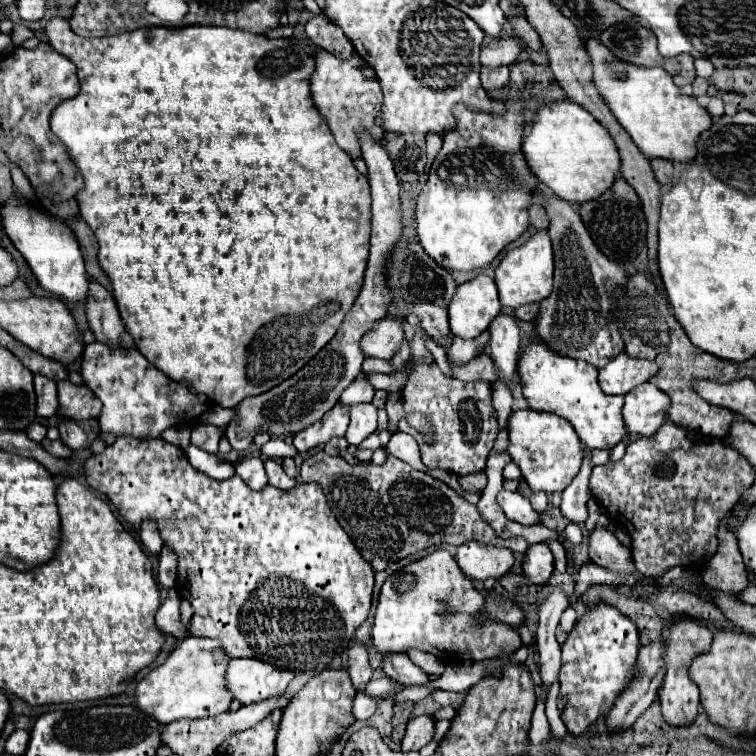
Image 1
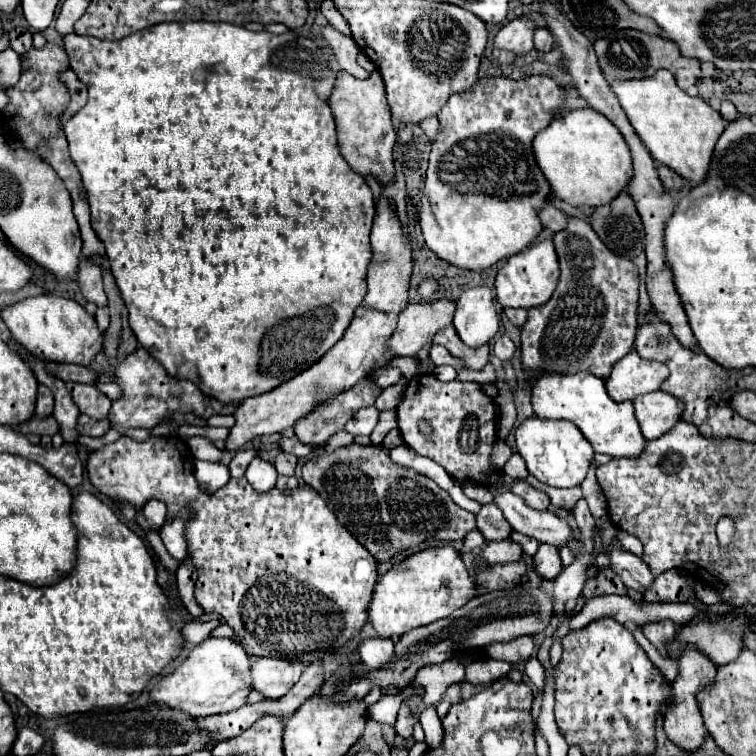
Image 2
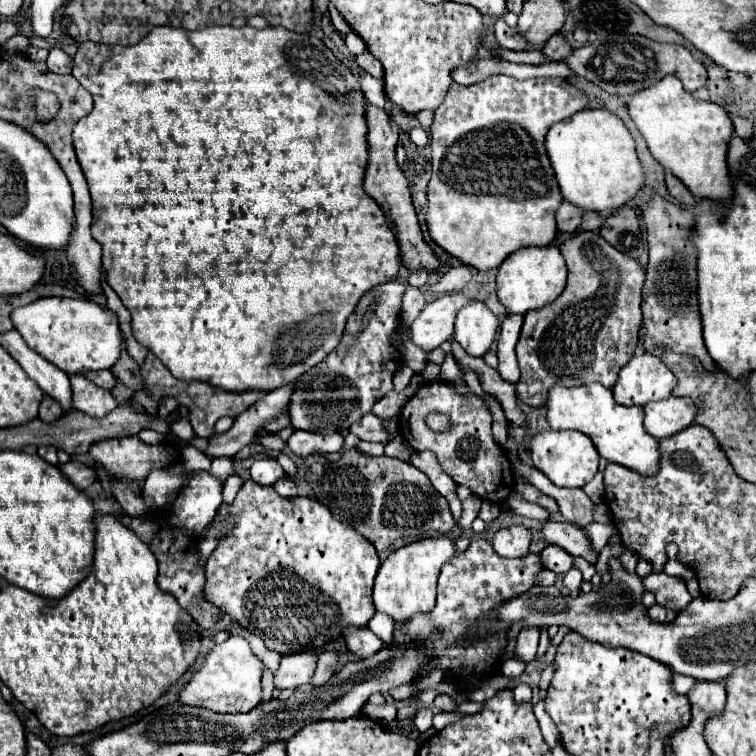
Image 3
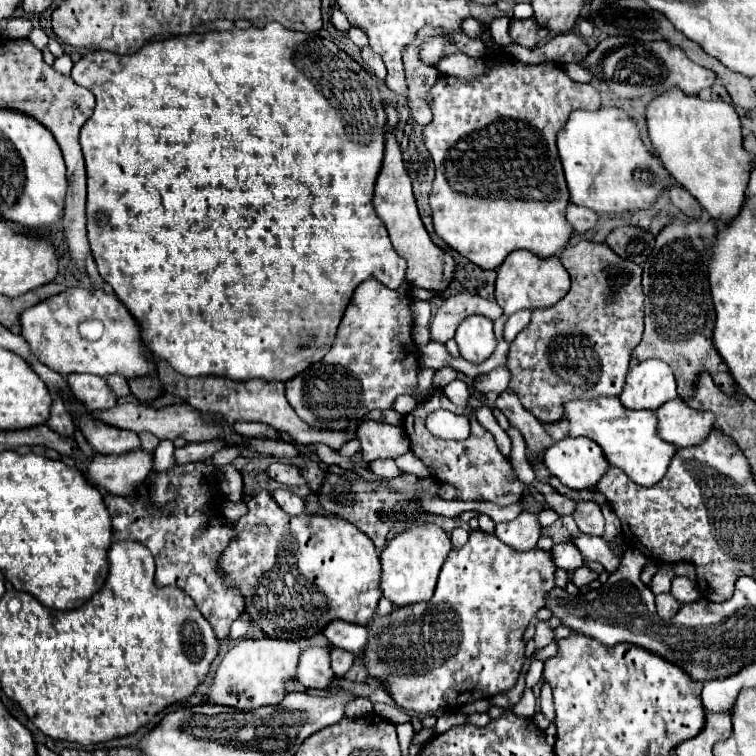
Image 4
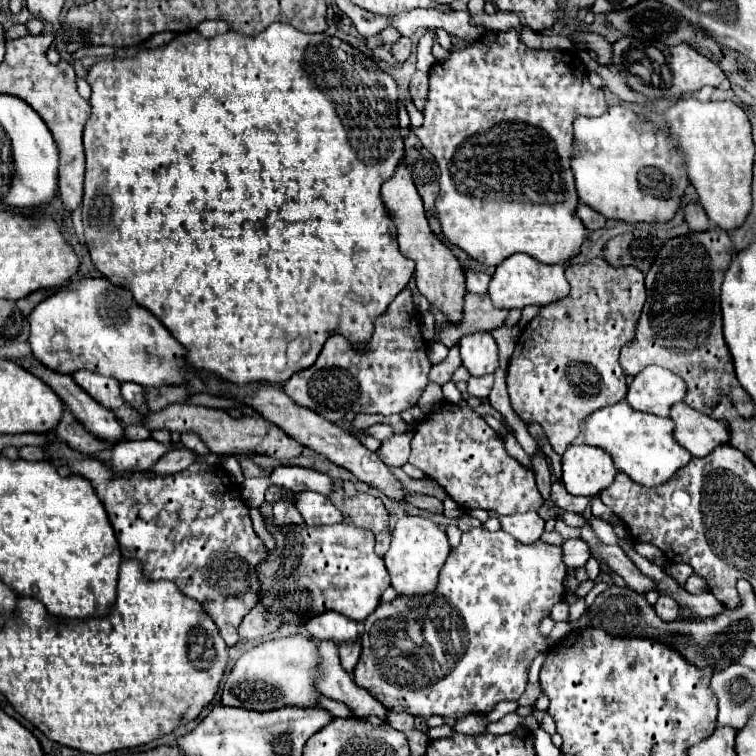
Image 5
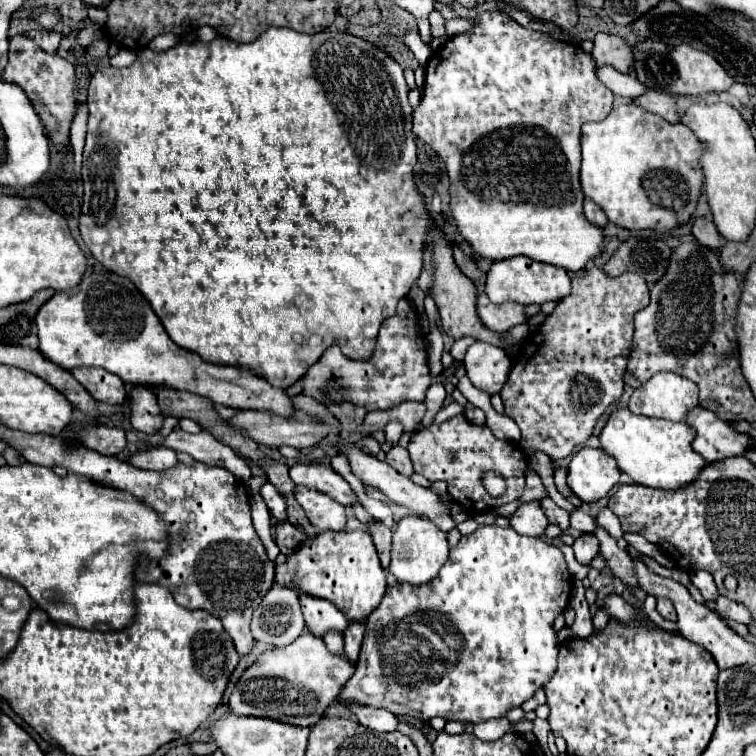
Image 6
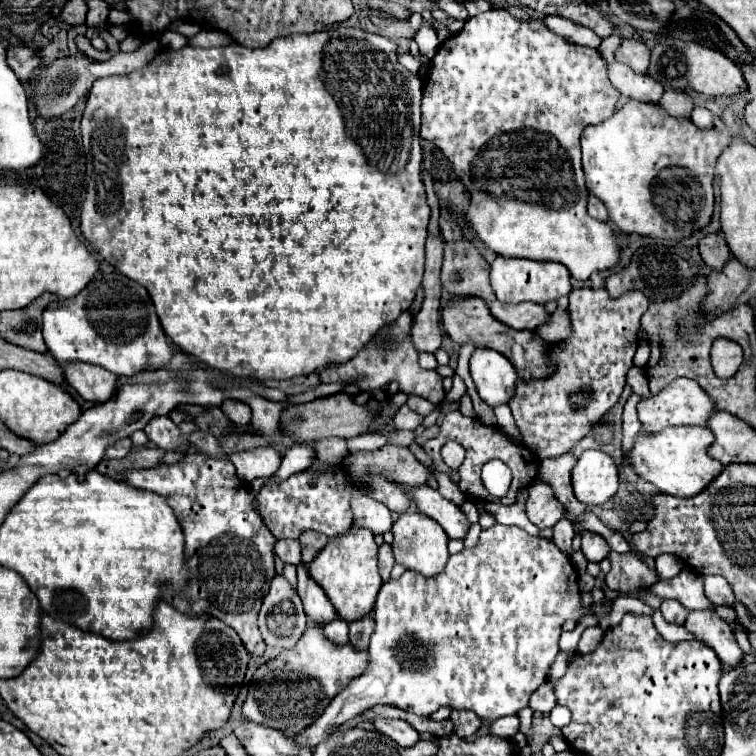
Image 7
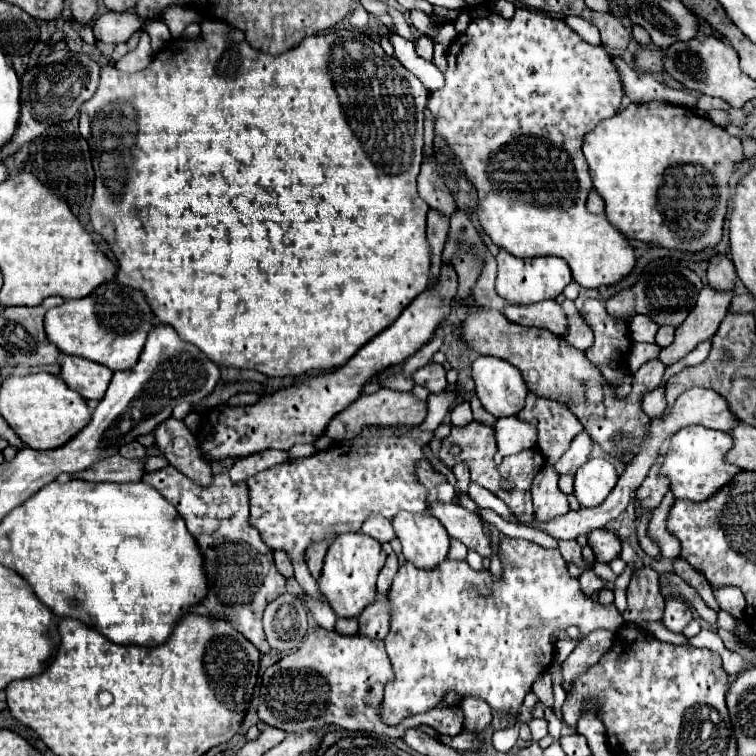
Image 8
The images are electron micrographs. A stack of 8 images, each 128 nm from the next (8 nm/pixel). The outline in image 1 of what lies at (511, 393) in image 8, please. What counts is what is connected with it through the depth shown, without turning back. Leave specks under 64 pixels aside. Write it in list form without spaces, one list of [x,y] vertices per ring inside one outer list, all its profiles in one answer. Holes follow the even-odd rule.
[[[478,274],[460,284],[448,304],[450,332],[458,338],[476,338],[490,326],[500,308],[502,304],[494,278]]]

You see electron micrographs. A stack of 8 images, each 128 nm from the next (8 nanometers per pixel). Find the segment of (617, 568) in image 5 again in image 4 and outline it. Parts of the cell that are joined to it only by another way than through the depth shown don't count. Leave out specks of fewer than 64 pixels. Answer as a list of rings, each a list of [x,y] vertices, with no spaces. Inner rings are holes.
[[[580,534],[576,538],[572,538],[572,544],[580,550],[580,554],[584,556],[584,560],[590,562],[600,562],[608,572],[616,570],[620,558],[612,554],[612,550],[608,548],[608,542],[604,542],[600,536],[590,536],[590,534]]]

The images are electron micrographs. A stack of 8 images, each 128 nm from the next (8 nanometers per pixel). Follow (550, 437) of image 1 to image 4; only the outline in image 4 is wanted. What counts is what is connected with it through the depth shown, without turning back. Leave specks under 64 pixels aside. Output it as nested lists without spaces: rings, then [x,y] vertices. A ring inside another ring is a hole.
[[[564,438],[546,448],[544,466],[572,490],[594,488],[608,470],[604,452],[590,438]]]

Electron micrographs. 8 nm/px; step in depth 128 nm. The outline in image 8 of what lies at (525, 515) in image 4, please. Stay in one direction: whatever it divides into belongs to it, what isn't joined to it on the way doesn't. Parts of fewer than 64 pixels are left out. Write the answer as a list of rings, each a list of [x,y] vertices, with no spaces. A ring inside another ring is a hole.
[[[544,466],[534,476],[532,500],[534,500],[534,518],[538,522],[554,520],[570,510],[566,494],[558,488],[558,474],[554,472],[552,466]]]

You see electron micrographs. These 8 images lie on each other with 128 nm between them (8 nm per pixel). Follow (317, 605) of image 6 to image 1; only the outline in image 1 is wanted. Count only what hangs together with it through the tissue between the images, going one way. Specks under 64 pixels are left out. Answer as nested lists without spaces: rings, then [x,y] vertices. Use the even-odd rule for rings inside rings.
[[[388,654],[382,658],[382,670],[404,686],[432,686],[434,680],[428,672],[416,666],[406,654]]]

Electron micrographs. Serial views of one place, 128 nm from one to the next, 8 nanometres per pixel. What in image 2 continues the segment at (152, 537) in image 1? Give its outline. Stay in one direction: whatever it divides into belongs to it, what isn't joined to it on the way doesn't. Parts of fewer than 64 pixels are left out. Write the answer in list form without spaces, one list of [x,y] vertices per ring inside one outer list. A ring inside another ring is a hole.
[[[152,500],[148,502],[148,506],[142,508],[142,514],[146,518],[146,524],[152,528],[152,530],[160,530],[166,522],[166,506],[158,500]]]

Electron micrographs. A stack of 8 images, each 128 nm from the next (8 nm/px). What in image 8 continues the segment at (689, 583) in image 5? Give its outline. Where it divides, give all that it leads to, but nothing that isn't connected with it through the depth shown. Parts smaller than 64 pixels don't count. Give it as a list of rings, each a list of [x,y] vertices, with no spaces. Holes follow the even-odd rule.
[[[720,586],[720,588],[712,588],[712,592],[714,592],[714,598],[718,600],[722,610],[726,610],[734,618],[742,620],[746,602],[744,602],[744,596],[742,596],[742,592],[738,588],[734,588],[734,586]]]

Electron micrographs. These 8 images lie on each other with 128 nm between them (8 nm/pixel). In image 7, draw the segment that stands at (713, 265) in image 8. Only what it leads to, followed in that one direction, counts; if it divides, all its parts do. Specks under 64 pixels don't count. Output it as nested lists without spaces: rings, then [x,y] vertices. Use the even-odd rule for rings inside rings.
[[[720,232],[718,234],[706,234],[700,240],[698,250],[700,250],[704,264],[714,268],[714,270],[720,270],[726,264],[726,260],[730,258],[730,248],[728,248],[728,244]]]

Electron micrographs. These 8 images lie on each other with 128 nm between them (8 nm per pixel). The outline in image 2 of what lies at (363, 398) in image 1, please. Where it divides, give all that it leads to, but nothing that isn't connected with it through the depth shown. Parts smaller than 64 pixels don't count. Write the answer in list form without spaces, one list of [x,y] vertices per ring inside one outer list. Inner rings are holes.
[[[378,368],[376,372],[370,374],[370,382],[376,384],[378,388],[388,388],[400,380],[400,370],[398,368]]]

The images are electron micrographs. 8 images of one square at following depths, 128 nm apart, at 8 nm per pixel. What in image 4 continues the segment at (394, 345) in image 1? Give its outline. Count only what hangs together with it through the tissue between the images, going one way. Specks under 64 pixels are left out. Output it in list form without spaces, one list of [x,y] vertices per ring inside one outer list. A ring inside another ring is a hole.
[[[456,294],[442,302],[442,306],[436,310],[432,324],[430,324],[430,340],[432,342],[448,342],[454,338],[454,332],[458,324],[470,316],[470,314],[484,314],[490,320],[496,320],[502,316],[502,308],[496,302],[484,300],[478,294]]]

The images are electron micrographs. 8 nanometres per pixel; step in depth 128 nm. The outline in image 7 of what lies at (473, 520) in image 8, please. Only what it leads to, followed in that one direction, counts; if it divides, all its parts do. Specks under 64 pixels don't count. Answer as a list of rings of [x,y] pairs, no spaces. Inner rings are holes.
[[[414,486],[414,488],[408,488],[408,494],[410,494],[410,500],[418,506],[422,514],[434,518],[444,528],[448,538],[466,536],[470,522],[466,520],[462,510],[450,500],[442,498],[438,490],[430,486]]]

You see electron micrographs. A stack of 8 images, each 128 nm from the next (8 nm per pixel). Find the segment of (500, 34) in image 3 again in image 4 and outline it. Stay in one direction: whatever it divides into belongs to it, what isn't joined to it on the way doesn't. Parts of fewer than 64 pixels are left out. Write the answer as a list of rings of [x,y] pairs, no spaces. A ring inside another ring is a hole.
[[[534,18],[510,20],[508,34],[510,34],[514,44],[520,44],[520,46],[526,46],[526,48],[538,46],[548,36],[548,32],[544,28],[540,28]]]

